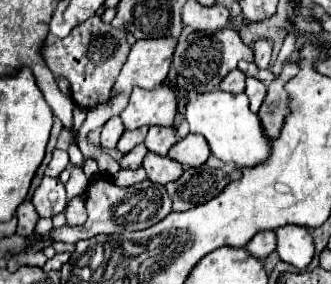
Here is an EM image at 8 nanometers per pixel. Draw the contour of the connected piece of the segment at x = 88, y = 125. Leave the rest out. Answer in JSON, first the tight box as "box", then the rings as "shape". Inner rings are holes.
{"box":[78,38,178,176],"shape":[[[176,38],[138,40],[138,42],[132,46],[132,50],[130,50],[130,54],[128,54],[128,60],[126,60],[126,64],[124,64],[124,68],[122,68],[122,72],[120,72],[116,84],[114,84],[116,96],[112,98],[112,102],[106,102],[104,106],[100,106],[100,108],[96,108],[96,110],[88,110],[88,112],[86,112],[84,124],[78,128],[78,148],[80,148],[80,152],[82,152],[84,158],[90,158],[90,160],[94,160],[94,162],[98,164],[100,172],[112,176],[114,172],[120,170],[120,166],[118,166],[118,162],[116,162],[108,152],[96,152],[96,146],[90,146],[90,142],[88,142],[88,134],[90,134],[94,128],[104,126],[108,118],[120,114],[120,110],[124,108],[124,102],[128,102],[128,94],[132,92],[134,86],[140,86],[140,88],[146,88],[146,90],[154,90],[156,86],[160,86],[160,84],[166,80],[166,74],[168,74],[168,70],[170,70],[172,54],[174,54],[176,44],[178,44]]]}

